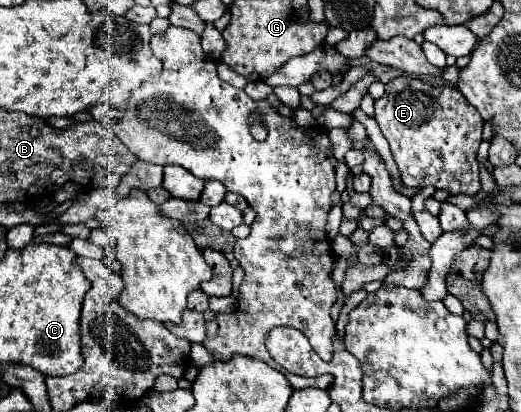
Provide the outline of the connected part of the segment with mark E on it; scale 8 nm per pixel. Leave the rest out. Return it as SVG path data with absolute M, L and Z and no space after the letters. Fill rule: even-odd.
M398 77L386 85L384 97L374 101L374 107L376 121L390 143L392 157L406 187L434 187L452 195L478 195L482 191L476 151L482 141L484 121L458 89L448 85L432 87L420 79Z

